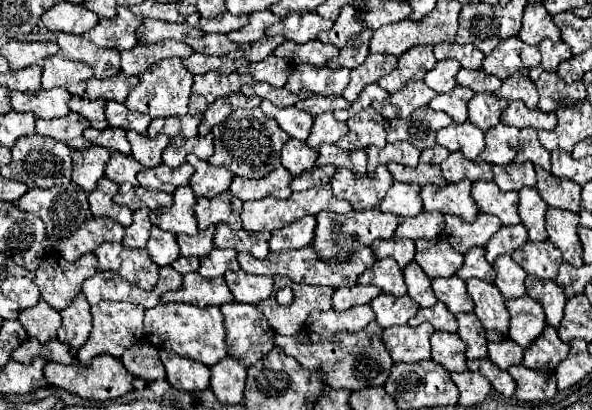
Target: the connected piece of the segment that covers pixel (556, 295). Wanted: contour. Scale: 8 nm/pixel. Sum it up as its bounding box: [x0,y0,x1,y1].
[525,275,567,329]

